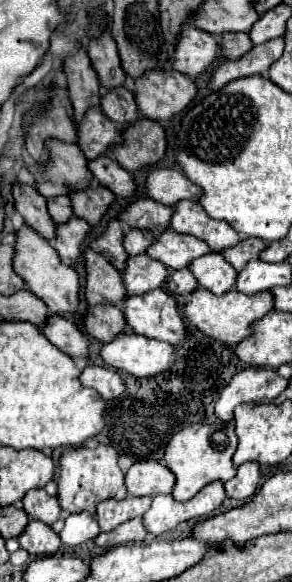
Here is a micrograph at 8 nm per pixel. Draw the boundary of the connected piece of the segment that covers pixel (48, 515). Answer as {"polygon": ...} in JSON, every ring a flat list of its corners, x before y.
{"polygon":[[44,488,28,490,26,496,22,498,22,504,24,504,24,510,30,514,30,518,42,520,46,524,52,524,60,514,58,498,46,494]]}

